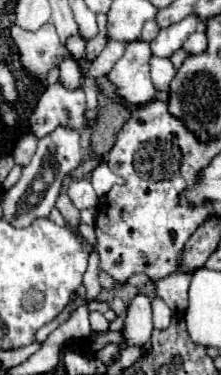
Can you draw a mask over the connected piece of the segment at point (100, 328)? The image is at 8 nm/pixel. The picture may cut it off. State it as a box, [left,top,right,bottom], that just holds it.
[90,312,110,334]

